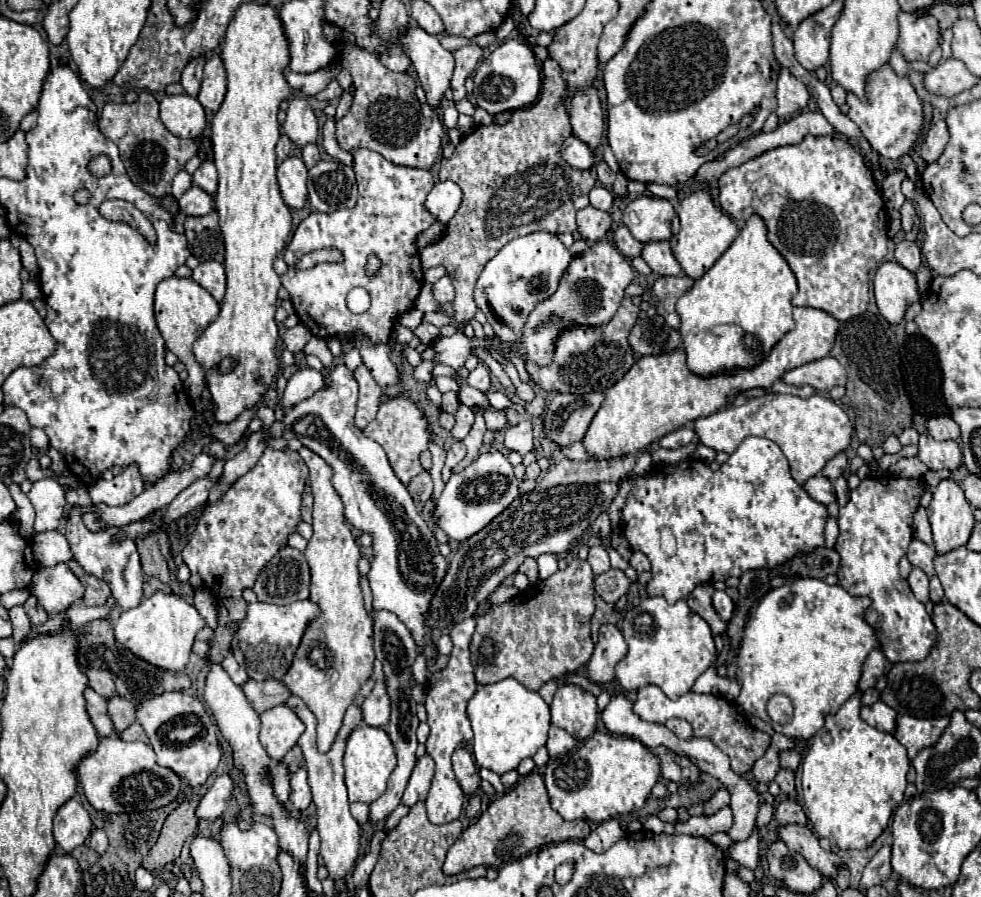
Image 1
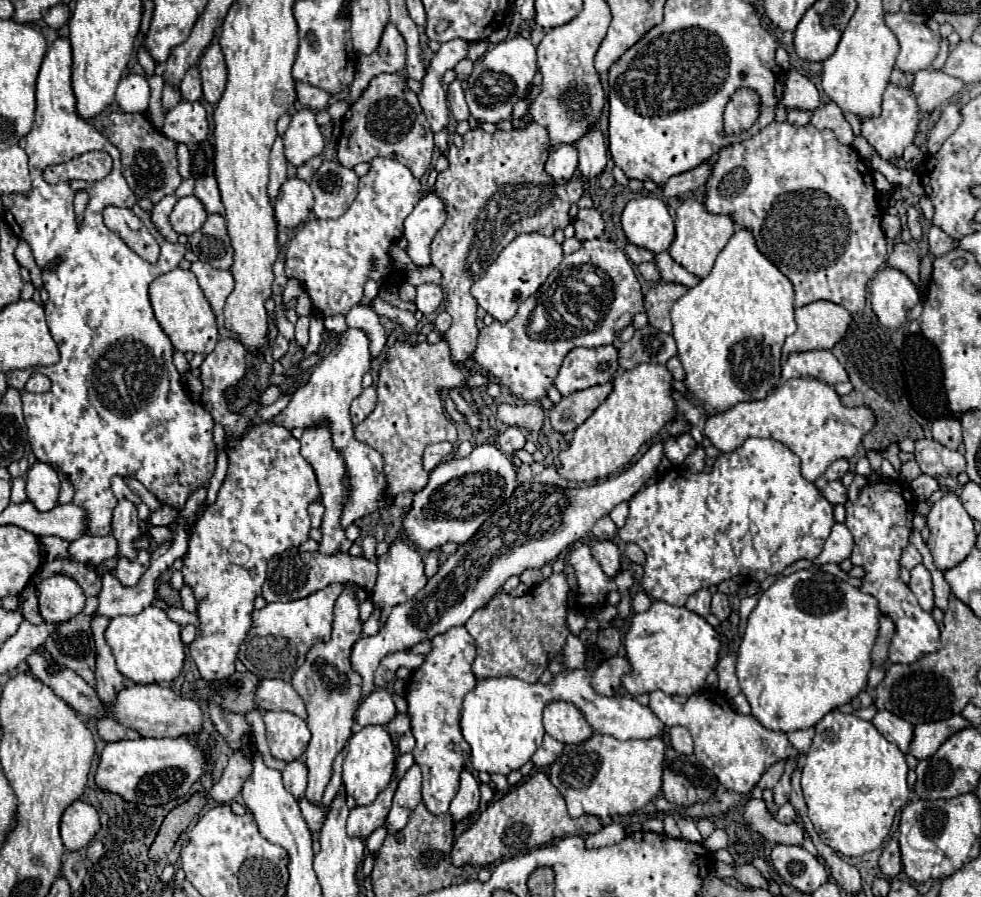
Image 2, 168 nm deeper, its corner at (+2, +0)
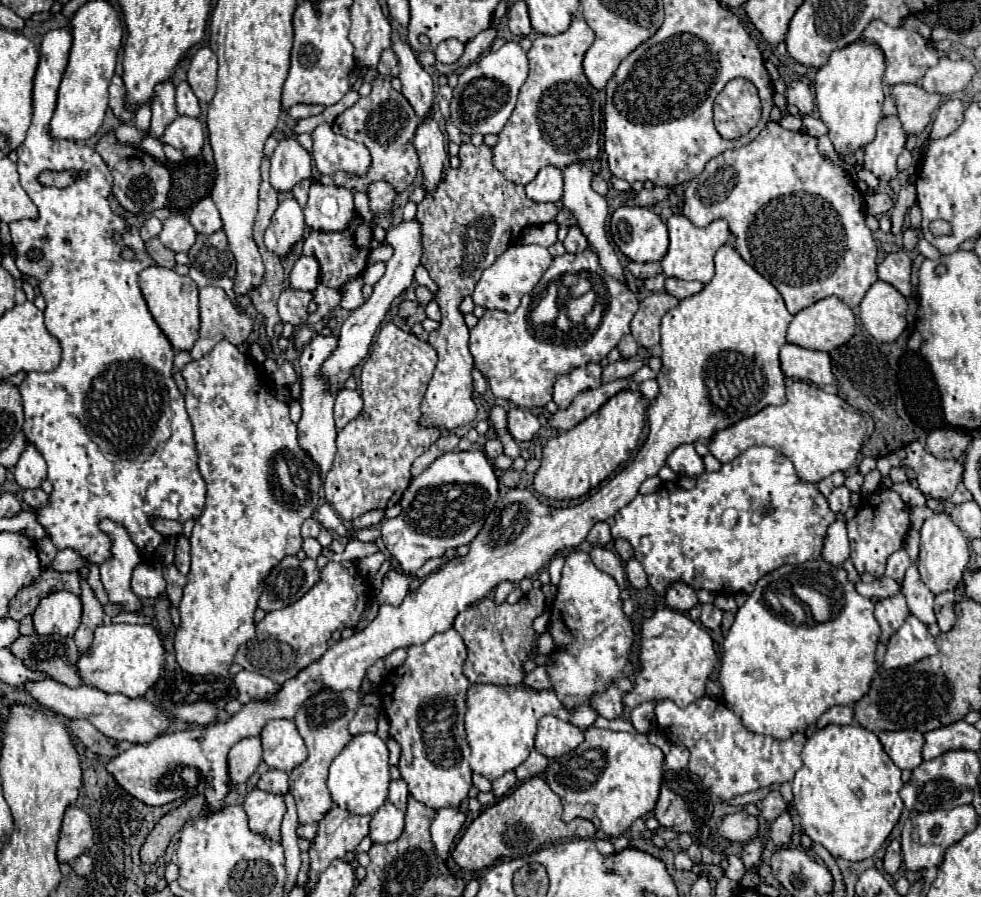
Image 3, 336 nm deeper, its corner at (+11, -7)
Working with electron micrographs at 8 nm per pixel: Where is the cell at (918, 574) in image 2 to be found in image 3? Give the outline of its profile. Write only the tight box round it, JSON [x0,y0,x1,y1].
[902,564,934,624]

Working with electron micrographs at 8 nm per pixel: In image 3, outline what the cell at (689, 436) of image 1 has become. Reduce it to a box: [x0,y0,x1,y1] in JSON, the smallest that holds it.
[666,444,704,476]

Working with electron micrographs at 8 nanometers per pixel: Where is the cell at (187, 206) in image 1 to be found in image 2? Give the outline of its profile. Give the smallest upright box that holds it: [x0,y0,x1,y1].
[169,195,207,235]

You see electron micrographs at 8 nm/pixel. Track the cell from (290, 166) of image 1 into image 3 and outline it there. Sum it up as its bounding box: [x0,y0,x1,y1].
[264,198,304,258]

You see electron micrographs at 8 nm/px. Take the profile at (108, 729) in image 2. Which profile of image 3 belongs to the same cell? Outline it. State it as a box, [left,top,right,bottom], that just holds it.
[70,720,132,758]

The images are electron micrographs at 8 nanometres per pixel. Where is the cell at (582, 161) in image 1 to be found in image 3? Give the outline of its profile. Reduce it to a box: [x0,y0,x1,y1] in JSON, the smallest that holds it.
[526,166,562,202]

